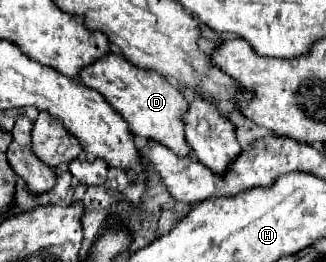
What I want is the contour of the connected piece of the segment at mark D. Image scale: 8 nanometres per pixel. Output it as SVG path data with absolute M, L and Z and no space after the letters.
M109 52L97 62L85 66L79 78L87 88L97 90L113 106L113 110L125 118L131 134L141 138L151 138L167 146L169 150L177 152L177 156L191 156L191 148L187 146L185 126L183 126L185 124L183 114L187 112L189 102L183 96L183 92L177 90L173 84L169 84L165 78L161 78L155 72L145 72L135 68L131 62L127 62L123 56L115 52Z

